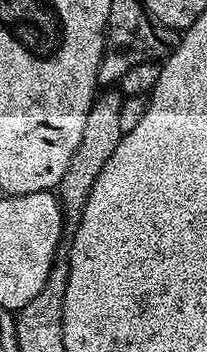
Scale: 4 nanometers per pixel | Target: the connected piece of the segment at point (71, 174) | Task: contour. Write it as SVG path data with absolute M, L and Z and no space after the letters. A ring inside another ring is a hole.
M105 90L94 99L91 110L87 110L87 123L83 126L83 138L79 138L79 146L75 154L71 154L67 174L63 174L63 178L57 183L55 189L55 195L61 201L63 224L66 229L72 230L79 226L79 218L83 214L87 194L91 194L91 186L95 186L95 178L99 178L99 170L103 170L107 158L111 158L115 146L119 146L123 135L119 130L119 110L122 99L120 91Z

